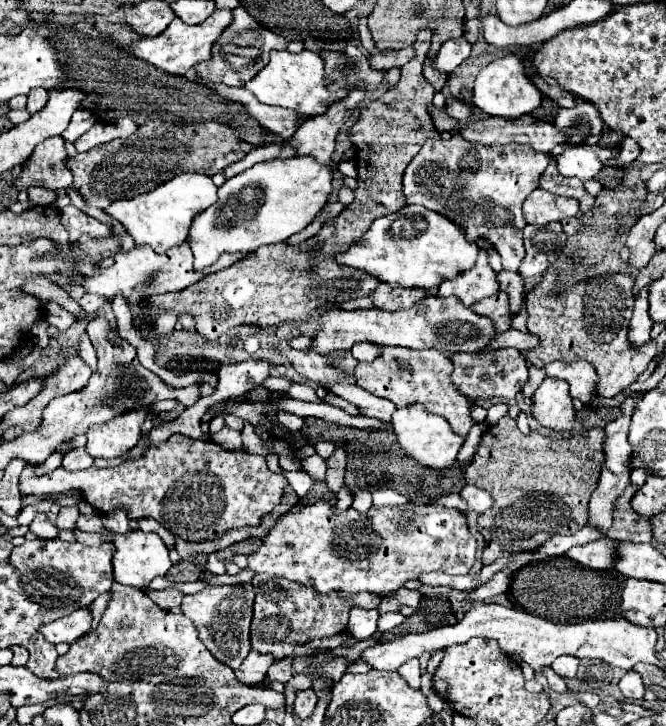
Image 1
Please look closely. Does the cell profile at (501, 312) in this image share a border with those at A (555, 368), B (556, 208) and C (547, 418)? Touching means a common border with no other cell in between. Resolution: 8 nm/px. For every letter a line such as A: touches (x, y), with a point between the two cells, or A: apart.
A: apart
B: apart
C: apart

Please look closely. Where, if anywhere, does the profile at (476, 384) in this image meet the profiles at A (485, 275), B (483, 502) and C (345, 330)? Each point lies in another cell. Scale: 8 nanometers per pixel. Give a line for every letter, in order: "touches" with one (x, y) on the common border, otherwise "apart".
A: apart
B: apart
C: touches (466, 352)

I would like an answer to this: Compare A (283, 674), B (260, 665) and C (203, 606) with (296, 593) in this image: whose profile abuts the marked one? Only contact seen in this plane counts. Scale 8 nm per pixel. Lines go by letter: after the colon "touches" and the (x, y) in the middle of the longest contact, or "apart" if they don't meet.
A: touches (283, 658)
B: touches (264, 653)
C: touches (252, 614)

